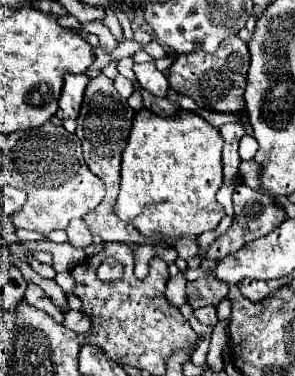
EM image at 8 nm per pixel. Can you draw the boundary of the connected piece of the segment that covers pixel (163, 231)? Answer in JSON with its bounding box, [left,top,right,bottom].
[114,109,224,239]

